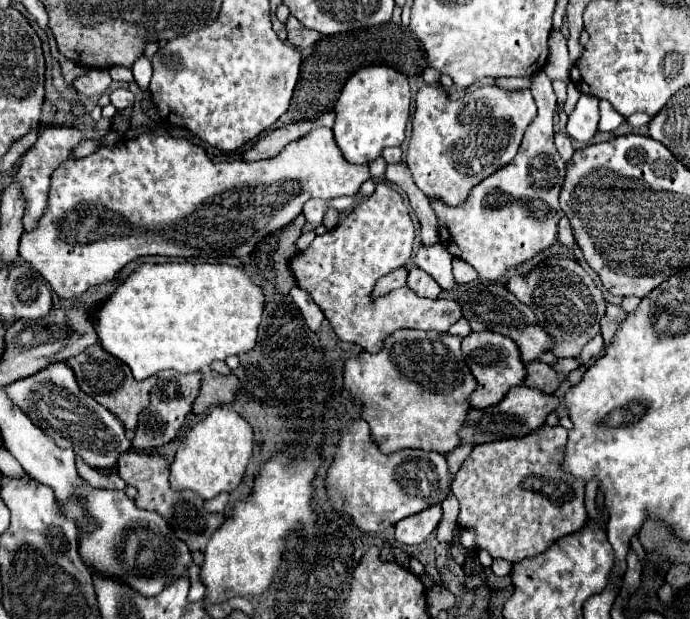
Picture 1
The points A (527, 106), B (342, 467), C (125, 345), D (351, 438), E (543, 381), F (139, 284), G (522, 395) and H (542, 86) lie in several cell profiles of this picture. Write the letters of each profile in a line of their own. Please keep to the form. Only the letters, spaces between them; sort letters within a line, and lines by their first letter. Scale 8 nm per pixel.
A
B D
C F
E
G
H

